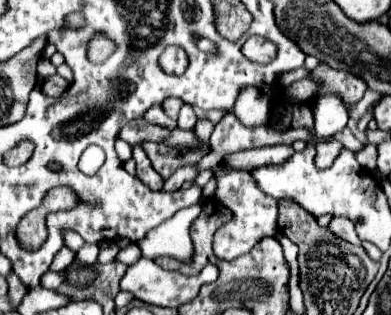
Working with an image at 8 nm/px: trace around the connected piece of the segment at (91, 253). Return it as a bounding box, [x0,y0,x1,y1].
[76,245,98,265]

